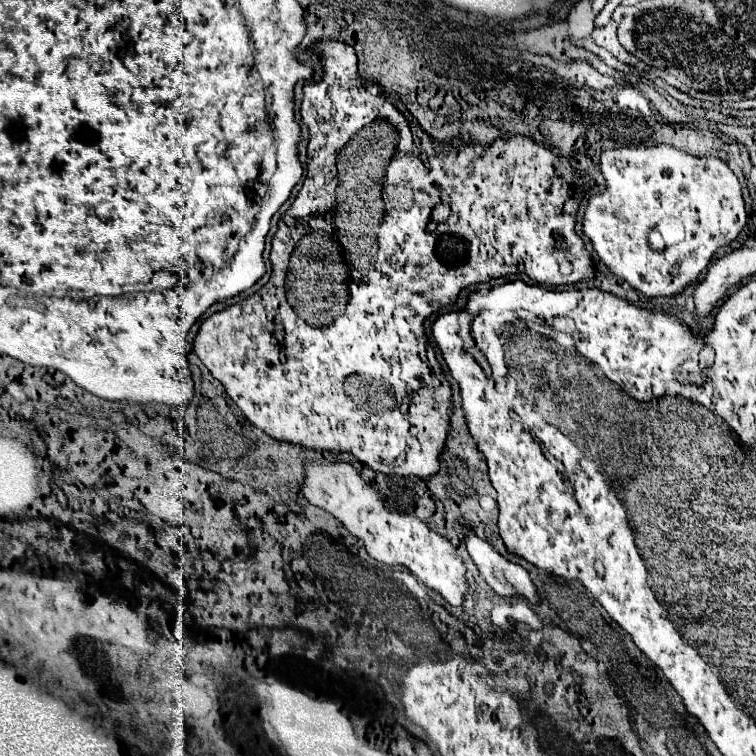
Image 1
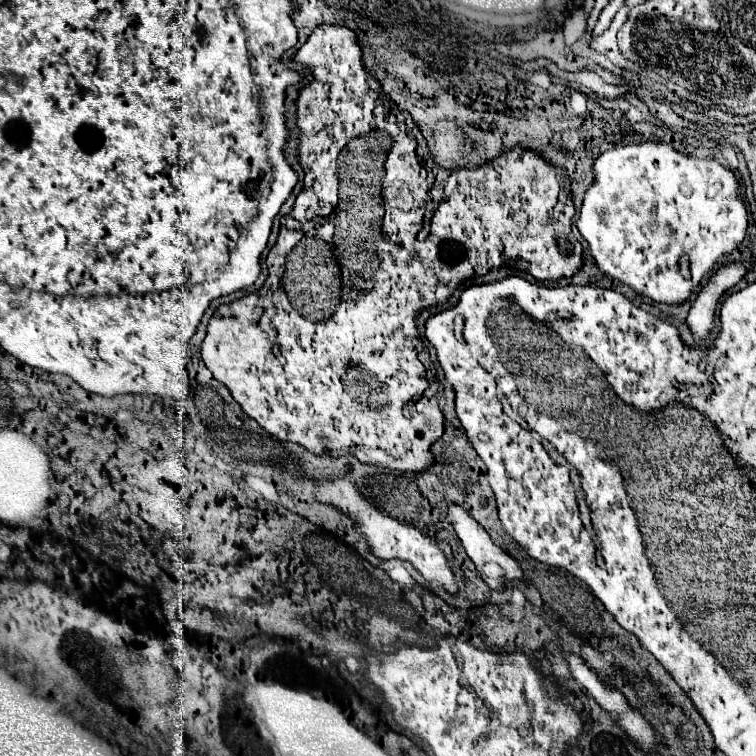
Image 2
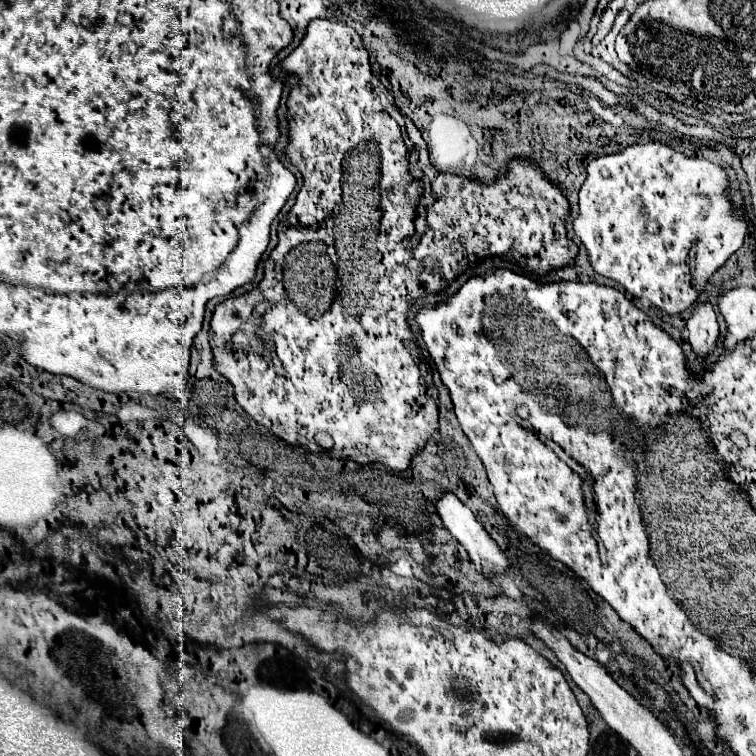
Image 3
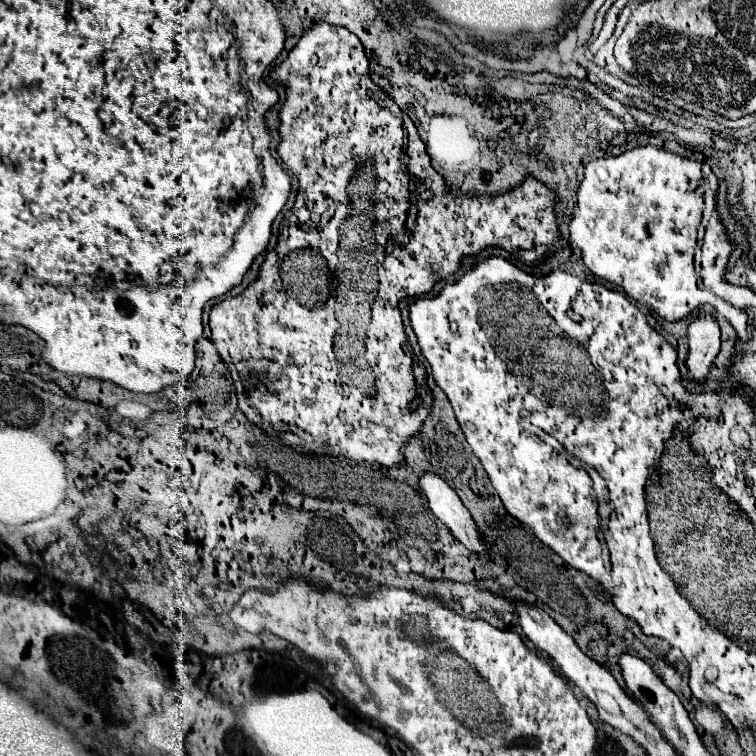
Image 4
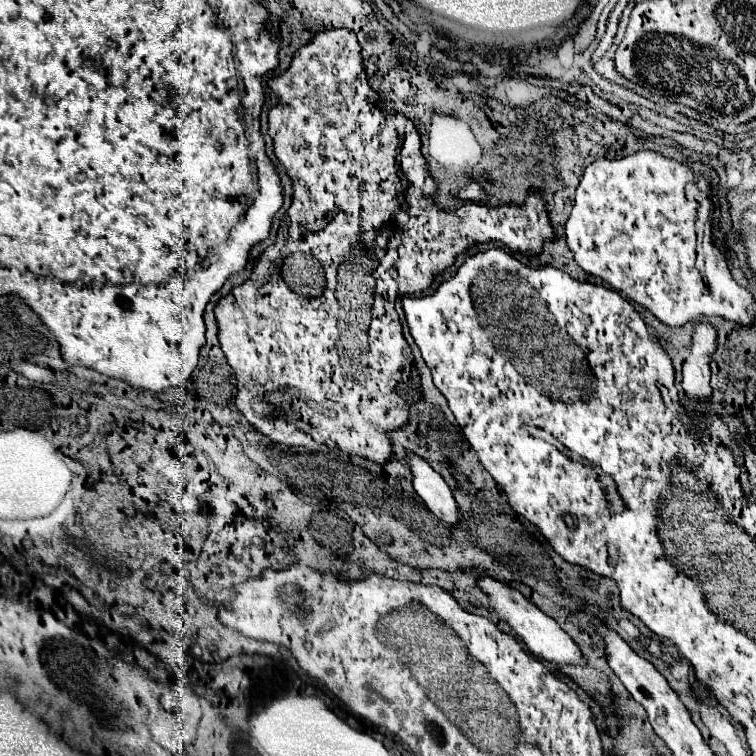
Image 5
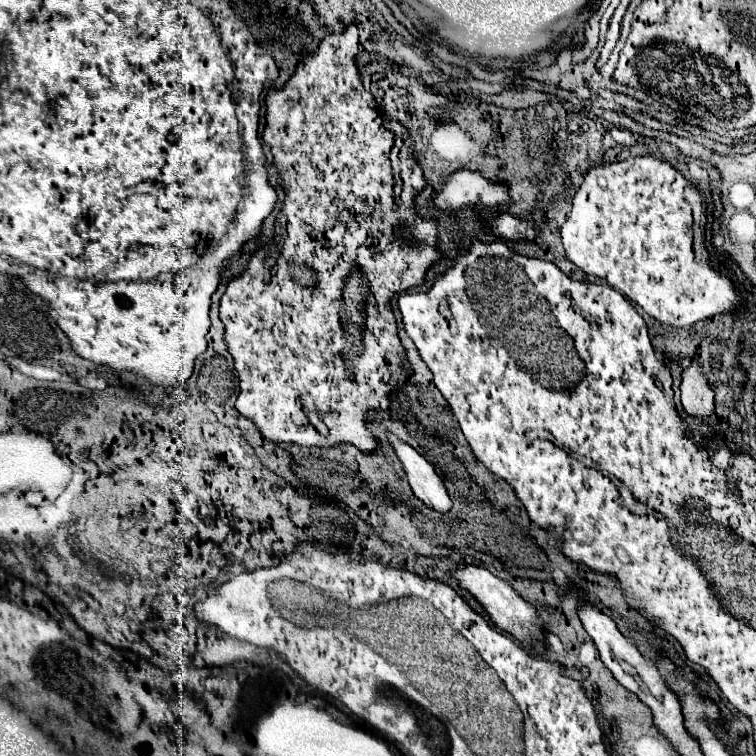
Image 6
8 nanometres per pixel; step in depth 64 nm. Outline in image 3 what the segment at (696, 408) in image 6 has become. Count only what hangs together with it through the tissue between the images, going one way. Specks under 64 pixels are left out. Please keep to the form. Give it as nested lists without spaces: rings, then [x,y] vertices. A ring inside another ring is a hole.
[[[698,302],[692,316],[688,318],[686,328],[688,328],[688,340],[696,356],[706,358],[716,348],[716,340],[718,340],[718,324],[712,304]]]

